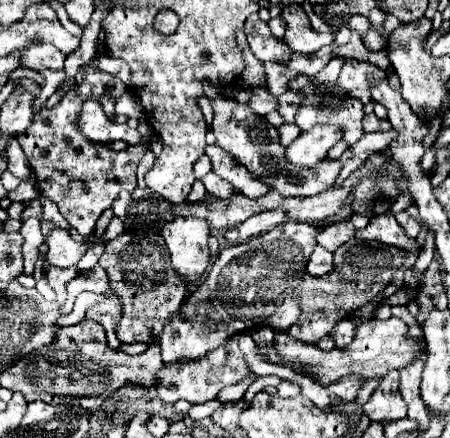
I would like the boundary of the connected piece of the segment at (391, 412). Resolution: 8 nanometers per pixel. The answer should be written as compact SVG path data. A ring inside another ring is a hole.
M393 372L393 382L389 382L389 376L385 376L383 380L387 380L383 384L381 380L381 388L377 388L369 402L363 406L365 414L371 418L371 421L379 422L393 422L406 417L407 406L399 392L395 390L397 386L397 374Z

